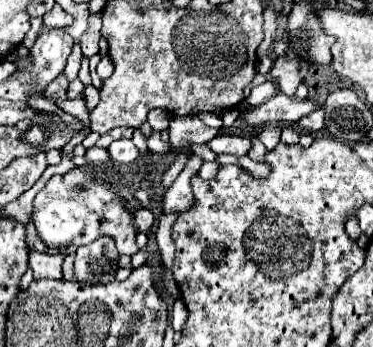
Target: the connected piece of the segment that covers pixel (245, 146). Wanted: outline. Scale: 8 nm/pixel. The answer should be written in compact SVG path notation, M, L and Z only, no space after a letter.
M217 135L207 143L207 147L215 153L231 153L231 155L247 155L251 149L251 141L247 137L235 137L235 135Z

